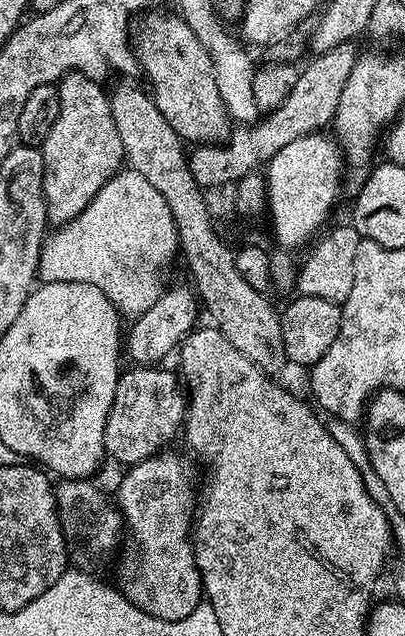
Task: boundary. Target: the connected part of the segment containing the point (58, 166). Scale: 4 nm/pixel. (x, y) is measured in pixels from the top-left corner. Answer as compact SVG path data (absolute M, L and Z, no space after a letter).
M67 73L58 82L60 93L60 110L54 127L50 127L50 135L46 135L42 152L44 155L44 198L48 208L48 220L59 227L72 218L77 217L99 191L125 164L122 142L115 130L114 119L111 118L111 107L106 93L100 90L99 80L86 76L85 73Z

